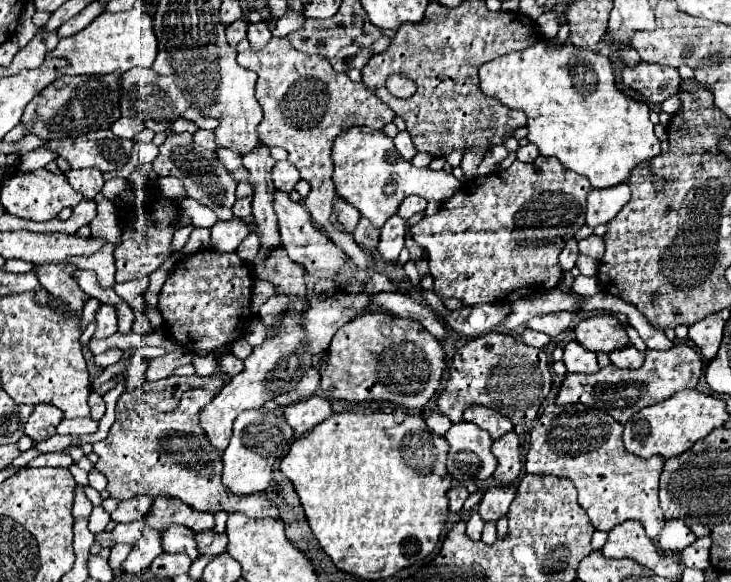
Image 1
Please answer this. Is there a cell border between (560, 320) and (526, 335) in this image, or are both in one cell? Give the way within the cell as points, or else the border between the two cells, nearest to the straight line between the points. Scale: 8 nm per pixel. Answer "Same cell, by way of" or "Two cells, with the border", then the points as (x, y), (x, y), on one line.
Two cells, with the border (527, 328), (530, 328), (531, 330), (552, 337)

